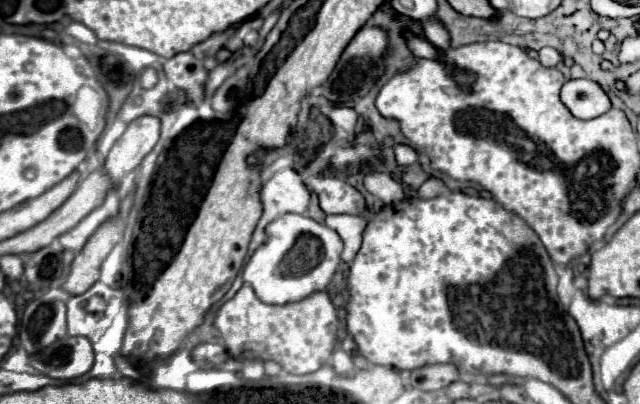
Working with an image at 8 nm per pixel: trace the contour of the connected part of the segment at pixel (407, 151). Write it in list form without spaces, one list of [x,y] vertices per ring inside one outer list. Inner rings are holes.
[[[396,144],[394,152],[396,152],[396,162],[398,162],[400,168],[408,166],[408,164],[414,164],[418,160],[418,152],[410,144]]]

